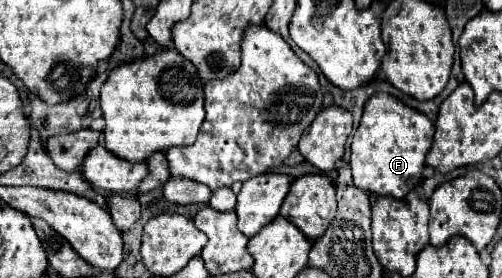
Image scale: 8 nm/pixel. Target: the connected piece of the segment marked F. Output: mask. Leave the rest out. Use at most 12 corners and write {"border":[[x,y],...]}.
{"border":[[372,95],[352,137],[354,183],[406,197],[434,123]]}

